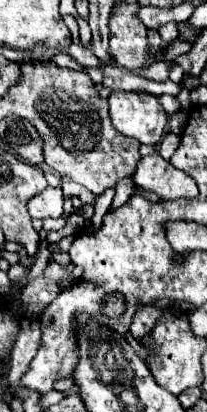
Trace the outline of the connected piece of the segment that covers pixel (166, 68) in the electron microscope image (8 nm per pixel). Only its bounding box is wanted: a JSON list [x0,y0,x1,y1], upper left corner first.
[141,61,173,81]

